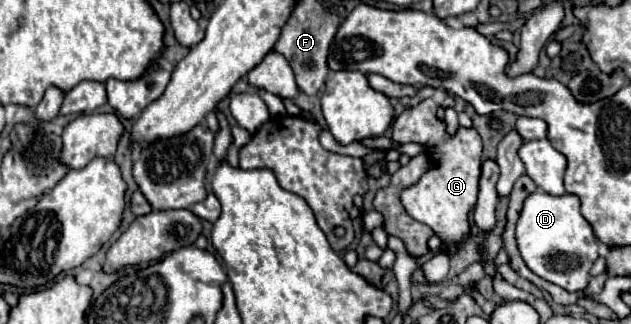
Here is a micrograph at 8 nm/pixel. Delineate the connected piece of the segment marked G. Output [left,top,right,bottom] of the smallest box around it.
[393,98,481,282]

